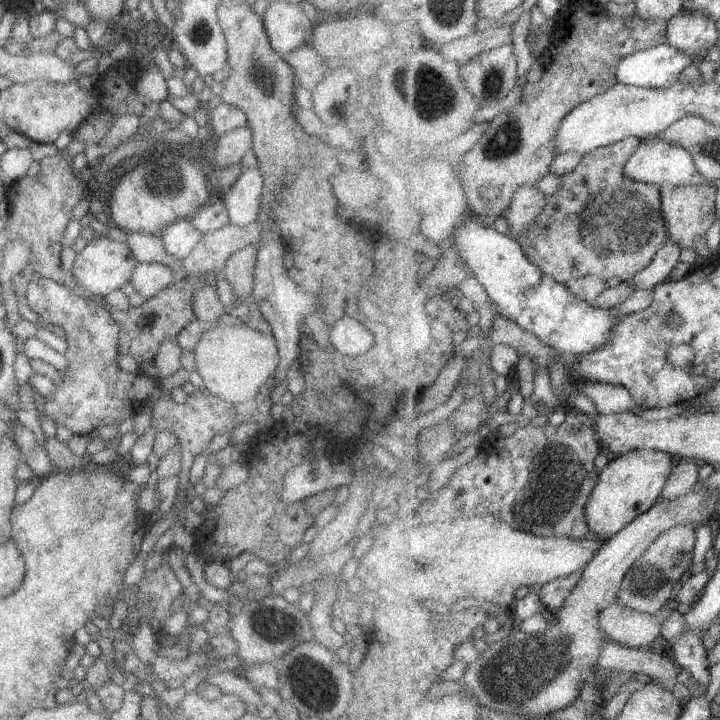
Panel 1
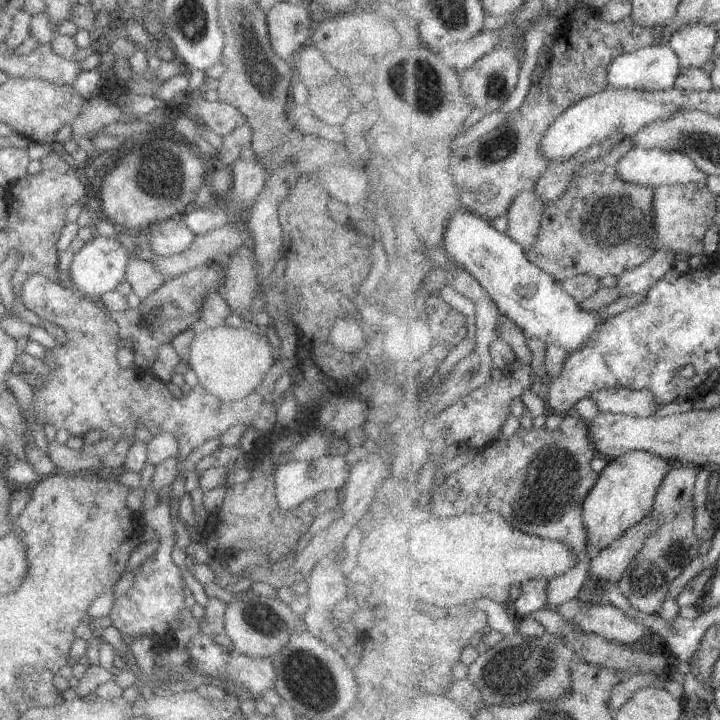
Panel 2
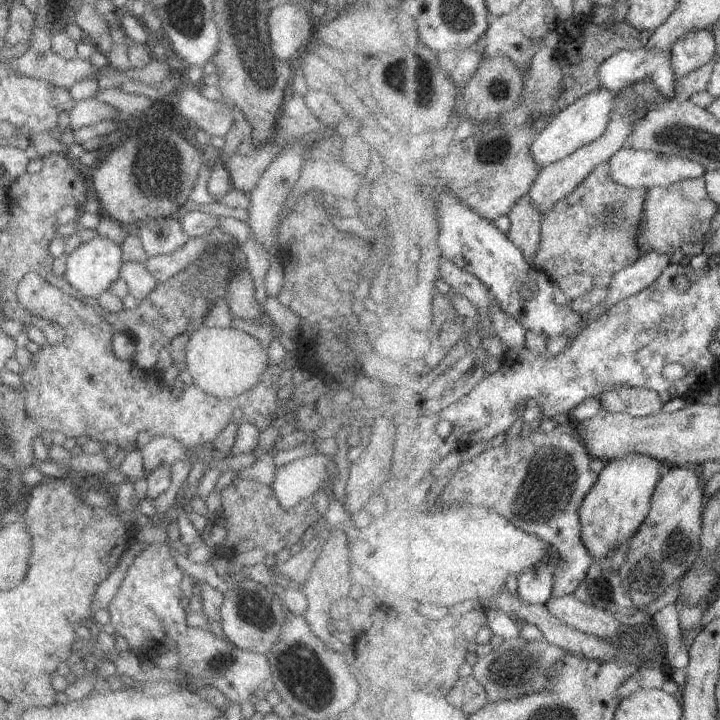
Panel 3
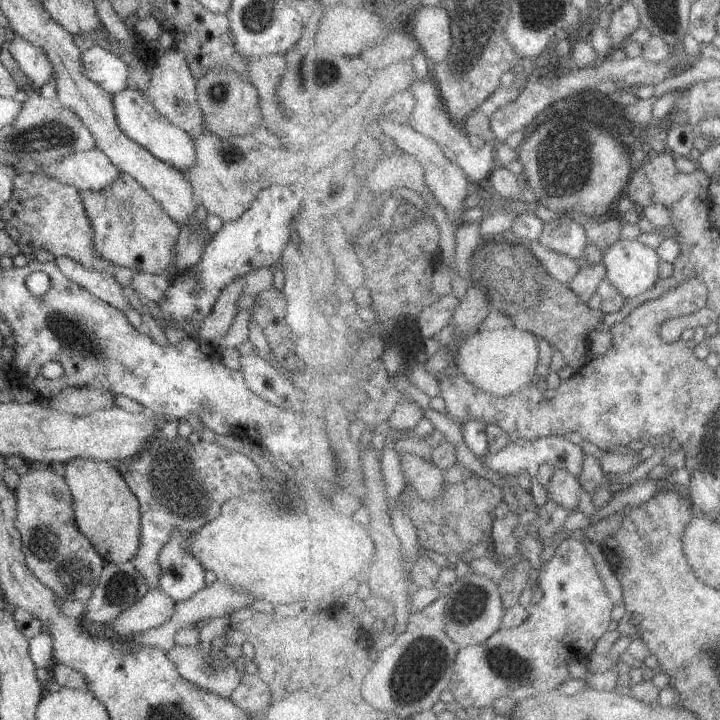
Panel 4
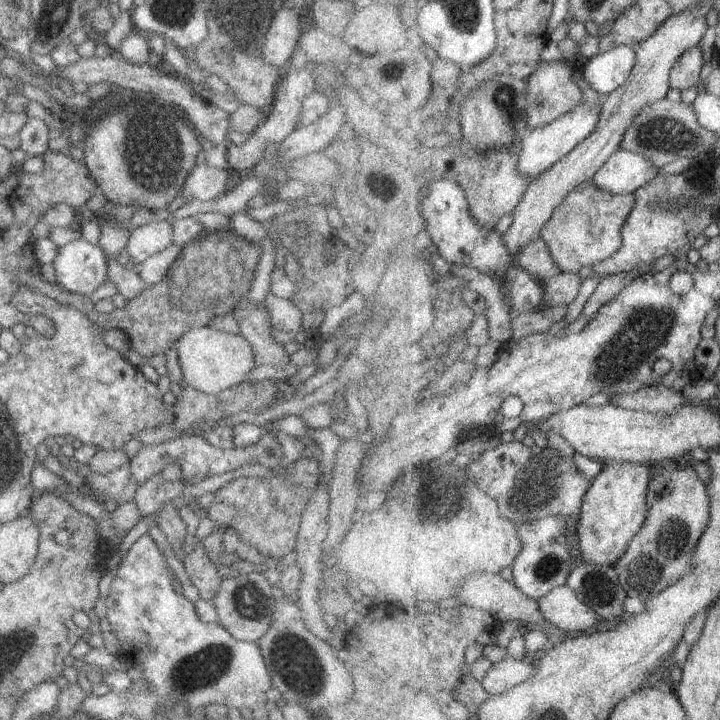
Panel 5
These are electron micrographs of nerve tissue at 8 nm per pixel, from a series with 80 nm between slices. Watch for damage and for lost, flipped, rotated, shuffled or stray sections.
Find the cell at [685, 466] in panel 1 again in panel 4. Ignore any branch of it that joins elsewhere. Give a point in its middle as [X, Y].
[53, 550]

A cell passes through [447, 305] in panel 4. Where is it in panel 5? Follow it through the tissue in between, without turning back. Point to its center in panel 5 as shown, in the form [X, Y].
[284, 316]

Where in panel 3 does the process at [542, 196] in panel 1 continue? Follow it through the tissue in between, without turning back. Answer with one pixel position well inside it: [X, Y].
[527, 220]

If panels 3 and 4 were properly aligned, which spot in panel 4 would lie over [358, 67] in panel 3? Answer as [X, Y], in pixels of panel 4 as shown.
[361, 67]

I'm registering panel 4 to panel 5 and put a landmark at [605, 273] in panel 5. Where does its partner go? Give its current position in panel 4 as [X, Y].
[114, 273]

